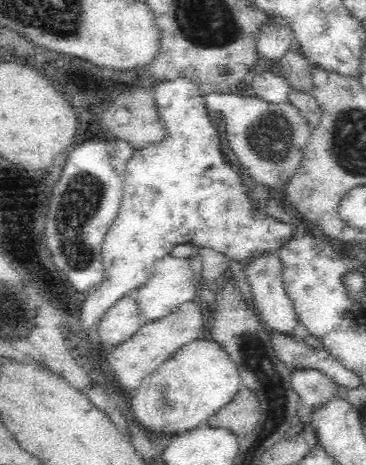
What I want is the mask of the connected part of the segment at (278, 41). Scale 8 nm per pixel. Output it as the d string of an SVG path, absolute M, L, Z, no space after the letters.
M284 20L271 22L269 26L263 26L262 34L256 41L259 56L272 61L275 65L289 50L289 42L295 40Z

